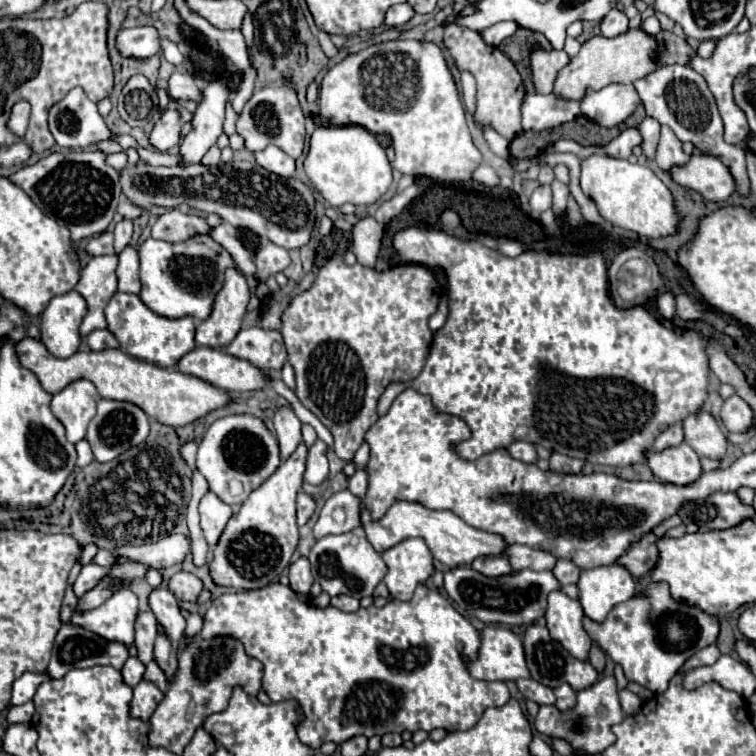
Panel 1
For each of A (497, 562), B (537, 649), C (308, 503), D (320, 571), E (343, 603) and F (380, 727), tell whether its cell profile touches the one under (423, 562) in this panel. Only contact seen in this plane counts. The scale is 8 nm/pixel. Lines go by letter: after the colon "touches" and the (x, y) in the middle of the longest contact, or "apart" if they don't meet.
A: apart
B: apart
C: apart
D: touches (386, 566)
E: apart
F: touches (412, 594)

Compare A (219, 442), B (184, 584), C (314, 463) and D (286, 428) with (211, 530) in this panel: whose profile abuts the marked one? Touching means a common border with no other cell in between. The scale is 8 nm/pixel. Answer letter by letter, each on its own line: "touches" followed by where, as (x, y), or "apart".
A: touches (221, 499)
B: apart
C: apart
D: apart

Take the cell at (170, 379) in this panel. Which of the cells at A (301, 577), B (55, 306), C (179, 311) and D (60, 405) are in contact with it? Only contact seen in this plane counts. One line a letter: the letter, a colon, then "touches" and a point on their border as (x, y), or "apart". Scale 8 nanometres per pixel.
A: apart
B: touches (56, 355)
C: apart
D: touches (79, 379)

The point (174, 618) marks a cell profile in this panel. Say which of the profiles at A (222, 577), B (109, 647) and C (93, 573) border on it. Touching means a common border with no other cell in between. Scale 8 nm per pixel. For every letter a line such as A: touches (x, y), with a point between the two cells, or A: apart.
A: apart
B: apart
C: apart

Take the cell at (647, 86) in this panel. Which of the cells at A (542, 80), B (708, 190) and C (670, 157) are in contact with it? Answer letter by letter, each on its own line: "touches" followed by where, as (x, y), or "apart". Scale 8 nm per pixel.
A: apart
B: touches (722, 163)
C: touches (673, 132)

